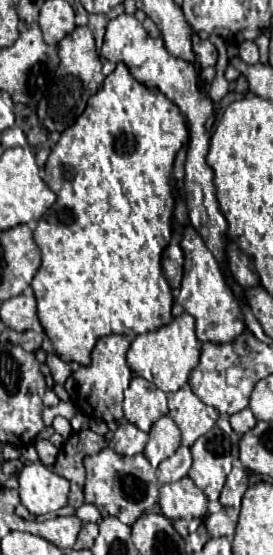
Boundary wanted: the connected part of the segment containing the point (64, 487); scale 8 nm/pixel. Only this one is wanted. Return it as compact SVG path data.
M41 461L25 463L25 467L19 473L19 497L31 515L45 515L61 509L63 505L67 505L67 493L69 493L69 481L47 469Z

